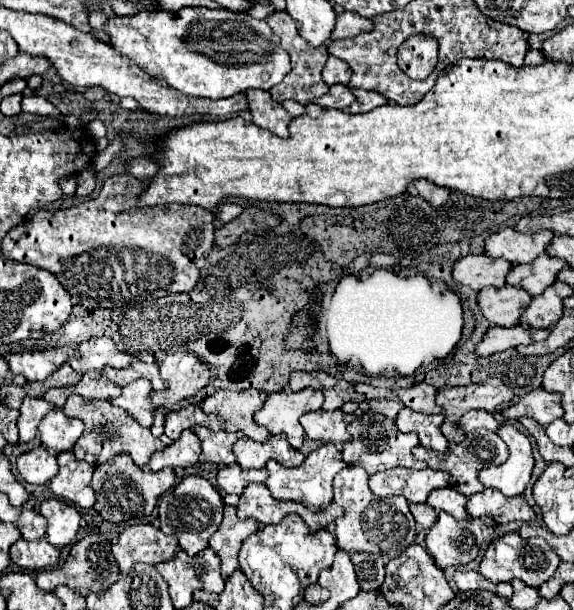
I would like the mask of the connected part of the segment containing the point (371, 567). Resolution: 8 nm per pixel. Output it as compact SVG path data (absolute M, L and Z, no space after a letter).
M356 552L352 554L352 562L362 590L378 590L382 586L384 574L386 574L384 556L370 554L370 552Z

